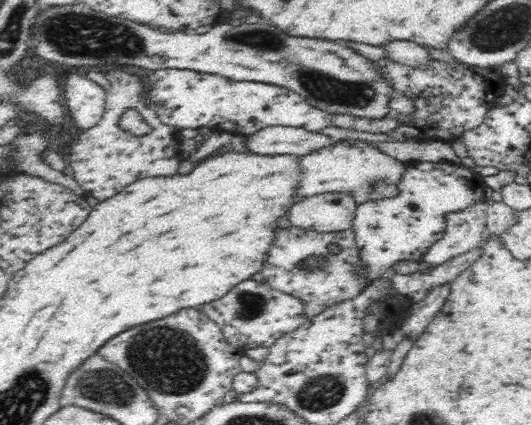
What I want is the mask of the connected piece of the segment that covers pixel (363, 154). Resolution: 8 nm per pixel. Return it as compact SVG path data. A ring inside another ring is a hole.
M339 141L299 158L301 184L295 192L295 198L333 192L347 193L357 204L394 198L400 194L399 184L409 164L381 152L379 147L373 147L371 143Z

